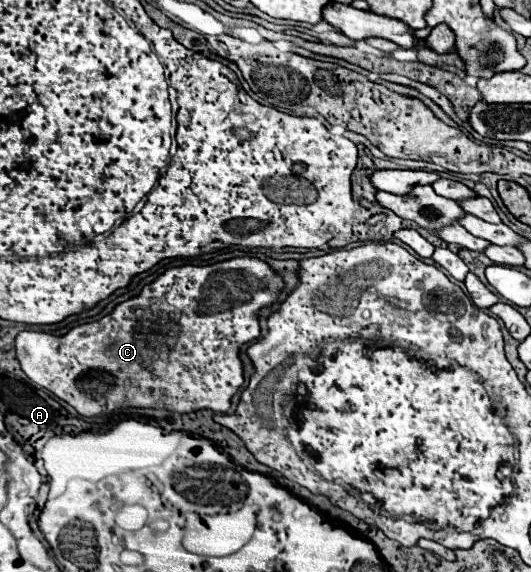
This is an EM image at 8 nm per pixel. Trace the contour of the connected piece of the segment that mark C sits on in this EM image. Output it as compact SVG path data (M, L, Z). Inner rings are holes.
M248 254L206 266L174 266L146 284L138 296L114 306L102 320L78 324L64 336L22 330L16 336L16 360L32 382L66 400L82 416L104 416L124 408L156 408L176 414L208 408L216 414L224 414L244 384L244 362L236 364L232 356L228 362L228 346L232 348L232 338L236 340L236 336L252 340L260 336L258 314L262 308L270 308L284 288L286 282L278 270Z

